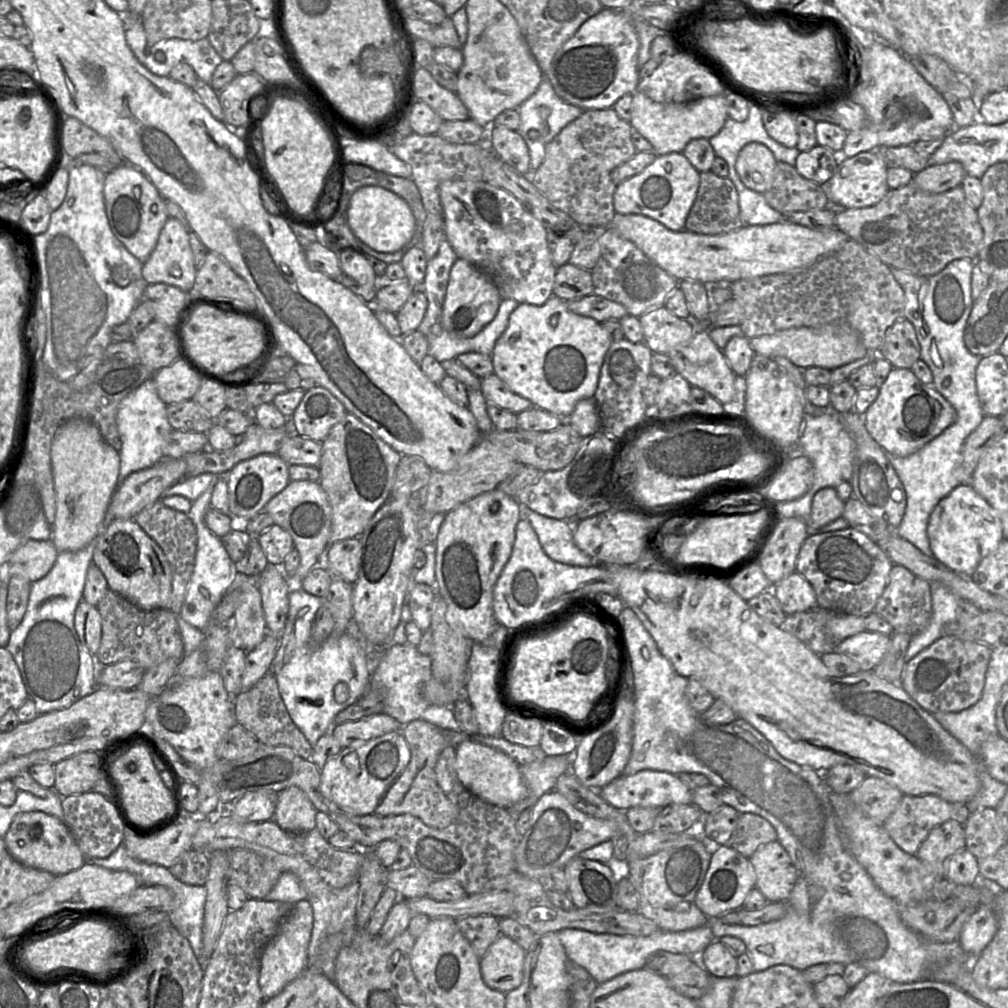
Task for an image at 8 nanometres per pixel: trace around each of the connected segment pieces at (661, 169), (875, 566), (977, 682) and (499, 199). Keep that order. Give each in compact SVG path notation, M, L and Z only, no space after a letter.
M682 153L657 156L642 172L616 186L613 196L615 213L643 215L656 220L671 231L682 231L697 196L699 183L700 172Z
M847 527L809 534L801 545L795 571L812 586L819 608L846 615L866 616L874 611L883 594L893 565L875 541Z
M944 635L905 663L900 685L931 714L960 712L980 700L991 654L991 646Z
M446 180L439 186L444 233L458 258L463 258L487 273L502 299L541 306L553 296L557 267L547 243L547 228L515 196L485 181Z

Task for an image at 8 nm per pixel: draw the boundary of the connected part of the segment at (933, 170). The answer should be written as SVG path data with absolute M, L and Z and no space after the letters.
M953 161L927 166L914 173L912 182L924 192L937 194L959 186L966 175L962 164Z

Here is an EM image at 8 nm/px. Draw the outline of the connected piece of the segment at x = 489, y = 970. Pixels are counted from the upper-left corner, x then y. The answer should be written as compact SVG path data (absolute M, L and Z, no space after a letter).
M500 934L480 960L484 983L508 993L523 981L526 951L511 938Z

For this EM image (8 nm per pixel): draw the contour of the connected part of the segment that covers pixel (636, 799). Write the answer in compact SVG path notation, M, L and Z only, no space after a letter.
M642 770L633 775L620 775L597 791L607 803L621 810L632 807L661 809L672 804L692 804L692 790L677 775L664 771Z

